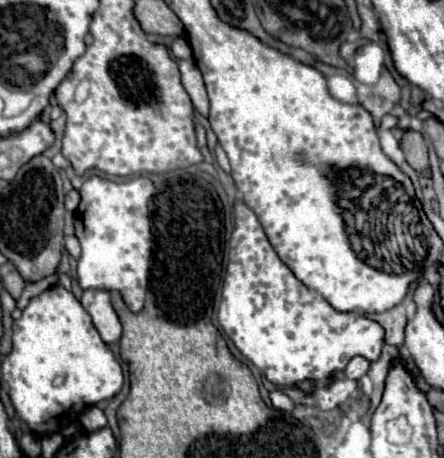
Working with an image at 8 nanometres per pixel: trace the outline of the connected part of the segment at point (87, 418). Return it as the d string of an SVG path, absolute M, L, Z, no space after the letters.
M94 405L94 407L88 407L88 409L80 415L80 423L84 425L86 431L98 431L98 429L106 427L106 415L102 413L102 409L98 409L98 407Z

